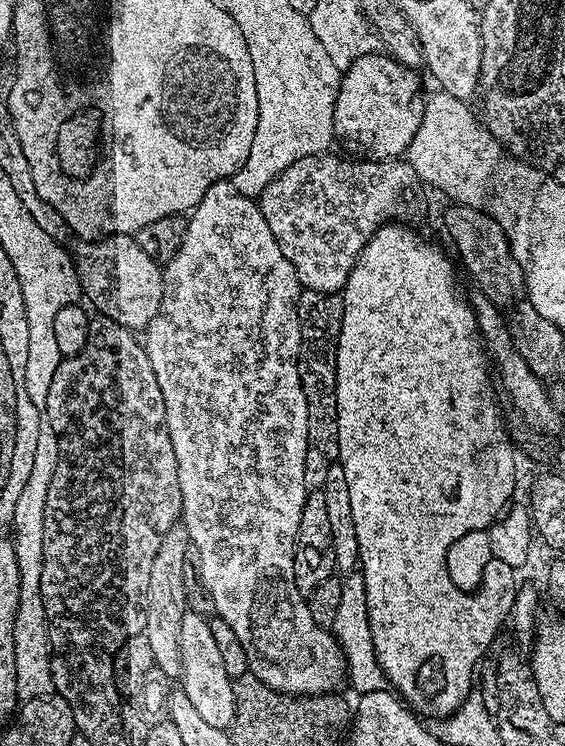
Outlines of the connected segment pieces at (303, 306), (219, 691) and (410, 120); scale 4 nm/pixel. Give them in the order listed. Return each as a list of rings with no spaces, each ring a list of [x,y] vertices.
[[[303,289],[296,299],[300,323],[300,352],[296,356],[302,394],[306,394],[306,466],[302,470],[304,487],[319,492],[326,482],[330,467],[338,463],[338,398],[336,397],[336,355],[342,330],[344,297],[335,292]]]
[[[185,611],[178,634],[178,647],[182,650],[179,687],[190,698],[191,705],[198,710],[203,721],[210,722],[214,727],[231,729],[235,722],[234,680],[226,674],[221,654],[214,642],[214,634],[210,634],[208,620],[203,615]]]
[[[384,54],[360,56],[349,68],[343,69],[340,89],[334,106],[334,136],[337,141],[357,144],[370,160],[400,158],[412,147],[412,139],[424,117],[425,97],[419,96],[420,80],[417,69],[399,64]]]

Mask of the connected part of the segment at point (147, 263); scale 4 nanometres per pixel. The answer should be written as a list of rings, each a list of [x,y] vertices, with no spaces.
[[[132,234],[106,236],[77,245],[74,261],[80,276],[83,299],[93,309],[96,307],[95,311],[99,315],[122,326],[133,330],[147,329],[154,314],[158,314],[158,306],[162,302],[164,273],[161,265],[138,246],[135,235]]]

